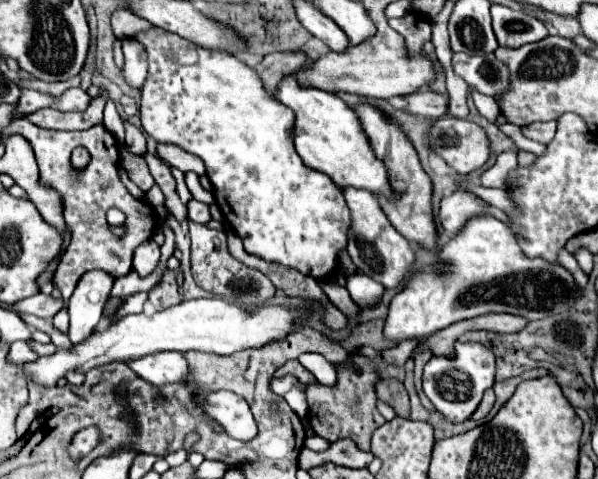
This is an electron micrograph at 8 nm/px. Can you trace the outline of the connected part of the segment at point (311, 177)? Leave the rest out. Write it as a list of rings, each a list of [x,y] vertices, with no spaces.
[[[152,27],[146,33],[134,35],[134,39],[144,43],[144,47],[148,49],[148,63],[150,63],[148,79],[146,79],[146,83],[142,87],[142,107],[140,107],[142,127],[146,129],[146,133],[150,137],[154,137],[158,143],[178,145],[180,149],[184,149],[184,151],[188,151],[192,155],[198,155],[204,161],[206,175],[208,175],[210,183],[214,185],[214,193],[218,197],[216,199],[218,207],[224,213],[224,217],[228,221],[228,227],[232,231],[236,231],[236,235],[240,235],[240,239],[244,243],[244,249],[248,253],[260,257],[260,259],[264,259],[268,263],[280,263],[284,267],[292,267],[292,269],[300,271],[302,275],[312,275],[314,279],[328,281],[334,275],[334,271],[338,269],[340,251],[344,251],[348,247],[348,227],[352,225],[350,211],[348,211],[348,205],[346,205],[346,199],[344,199],[342,191],[324,173],[318,173],[318,171],[312,171],[310,167],[306,167],[302,163],[302,159],[296,155],[296,151],[292,147],[292,127],[294,127],[294,113],[292,113],[292,109],[284,107],[278,99],[274,99],[274,95],[268,95],[268,91],[264,91],[264,83],[260,83],[258,73],[254,69],[250,69],[248,65],[244,65],[242,61],[238,61],[232,53],[198,47],[198,45],[194,45],[194,43],[174,35],[174,33],[158,29],[158,27]]]

